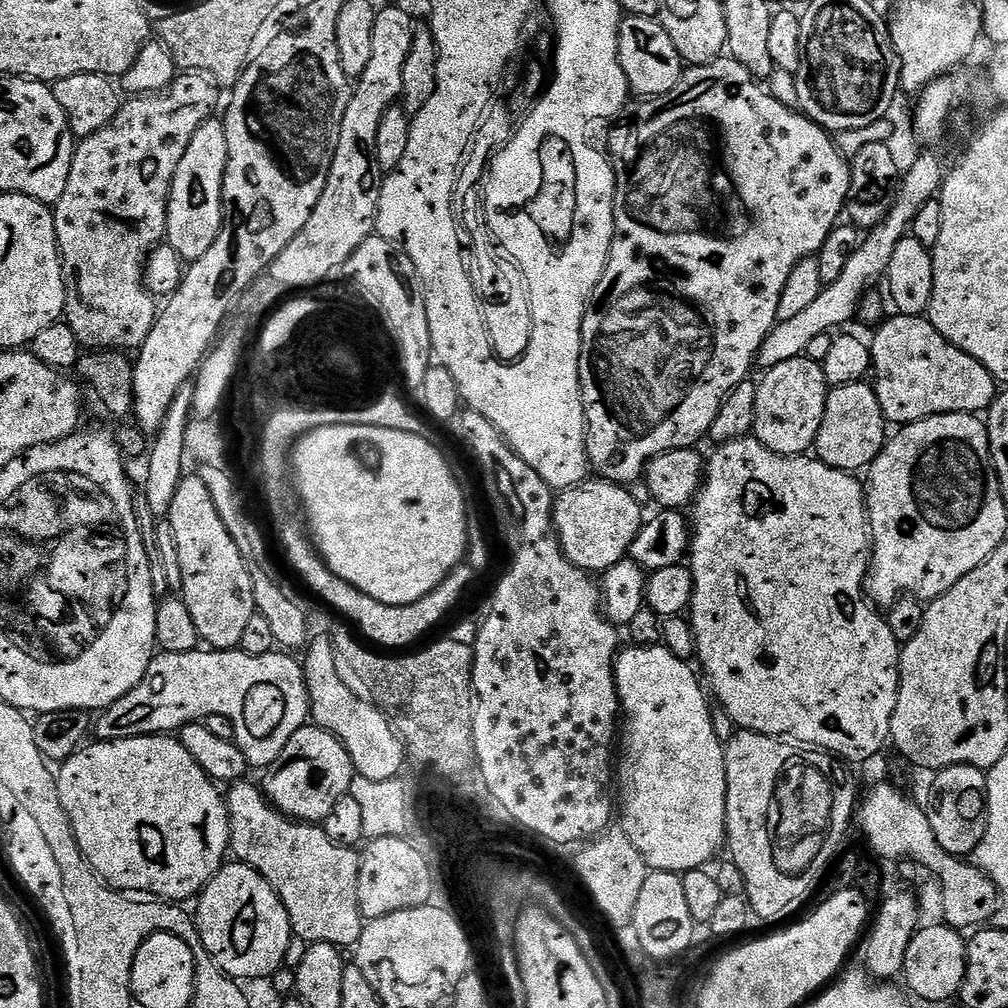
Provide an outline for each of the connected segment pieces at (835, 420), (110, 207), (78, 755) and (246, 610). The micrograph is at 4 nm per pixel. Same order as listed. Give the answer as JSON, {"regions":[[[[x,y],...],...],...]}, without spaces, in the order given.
{"regions":[[[[861,382],[831,389],[822,414],[822,426],[816,435],[815,455],[823,464],[843,472],[860,474],[876,461],[886,443],[886,421],[878,406],[876,389],[871,383]]],[[[184,72],[177,75],[176,80],[168,87],[168,91],[163,94],[145,94],[125,99],[109,124],[102,126],[100,132],[83,137],[75,145],[66,190],[62,190],[62,198],[56,200],[52,217],[58,238],[60,265],[64,267],[64,275],[71,292],[66,305],[66,323],[74,330],[78,342],[85,349],[129,350],[128,348],[132,348],[131,350],[136,350],[146,342],[158,315],[158,300],[144,284],[144,265],[148,263],[148,256],[152,249],[165,239],[168,195],[172,179],[178,170],[178,162],[182,162],[182,154],[186,154],[186,146],[190,146],[190,138],[194,138],[194,130],[198,130],[198,126],[202,126],[202,122],[213,119],[215,112],[212,111],[216,108],[216,91],[218,91],[217,85],[209,77],[199,72]]],[[[161,734],[158,736],[135,736],[134,738],[126,738],[125,740],[101,740],[99,742],[92,742],[92,745],[81,747],[79,752],[75,752],[71,758],[63,761],[59,765],[58,775],[56,776],[56,785],[58,786],[58,794],[60,795],[60,801],[62,802],[62,810],[66,810],[66,814],[70,818],[70,826],[72,832],[76,836],[76,841],[80,847],[80,853],[83,854],[84,859],[87,860],[88,866],[93,868],[97,876],[104,881],[110,888],[117,889],[125,894],[147,894],[152,898],[159,898],[164,902],[185,902],[191,898],[199,897],[200,893],[204,891],[204,887],[209,884],[214,878],[214,874],[220,871],[226,863],[226,857],[230,852],[230,824],[228,822],[228,806],[225,797],[222,795],[221,789],[211,780],[211,778],[205,774],[202,770],[202,766],[198,766],[198,762],[194,762],[194,758],[190,758],[190,750],[186,750],[186,746],[180,744],[179,739],[172,734]]],[[[188,474],[181,479],[168,511],[166,523],[172,527],[174,546],[178,546],[179,591],[182,593],[186,610],[197,628],[199,639],[212,650],[235,649],[250,618],[257,615],[252,593],[252,574],[249,565],[244,565],[245,553],[240,552],[238,546],[234,546],[234,538],[226,534],[226,526],[222,526],[222,518],[218,510],[214,510],[214,498],[210,498],[210,490],[206,482],[202,482],[199,474]]]]}

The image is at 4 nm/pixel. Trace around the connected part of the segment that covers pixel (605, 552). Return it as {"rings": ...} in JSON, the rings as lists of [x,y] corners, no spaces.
{"rings":[[[589,478],[577,488],[563,489],[555,497],[552,505],[552,525],[556,528],[556,536],[560,540],[566,558],[575,568],[589,574],[602,574],[610,570],[618,561],[628,556],[634,538],[638,538],[638,530],[644,525],[646,513],[640,509],[640,504],[631,496],[627,487],[611,484],[609,480]]]}

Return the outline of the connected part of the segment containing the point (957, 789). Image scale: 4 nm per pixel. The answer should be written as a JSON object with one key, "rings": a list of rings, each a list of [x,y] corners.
{"rings":[[[955,764],[939,769],[935,773],[932,785],[928,788],[926,811],[930,826],[934,829],[934,838],[946,854],[961,858],[971,857],[978,842],[986,834],[988,821],[988,777],[981,769],[969,764]]]}

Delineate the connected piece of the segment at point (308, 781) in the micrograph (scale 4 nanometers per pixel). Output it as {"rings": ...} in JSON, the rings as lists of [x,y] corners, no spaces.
{"rings":[[[305,726],[297,730],[294,738],[290,738],[290,742],[286,742],[286,750],[282,750],[282,754],[278,754],[272,767],[267,769],[265,776],[268,777],[265,778],[264,784],[262,783],[262,791],[268,803],[282,815],[301,822],[322,822],[326,814],[330,814],[334,802],[338,802],[340,796],[348,795],[353,775],[352,759],[346,746],[342,746],[342,742],[326,730]]]}

